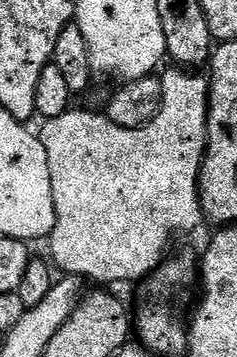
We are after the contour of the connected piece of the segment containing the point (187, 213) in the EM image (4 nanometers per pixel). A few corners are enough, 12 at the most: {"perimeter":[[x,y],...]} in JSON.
{"perimeter":[[209,84],[51,116],[63,274],[149,278],[202,223]]}

